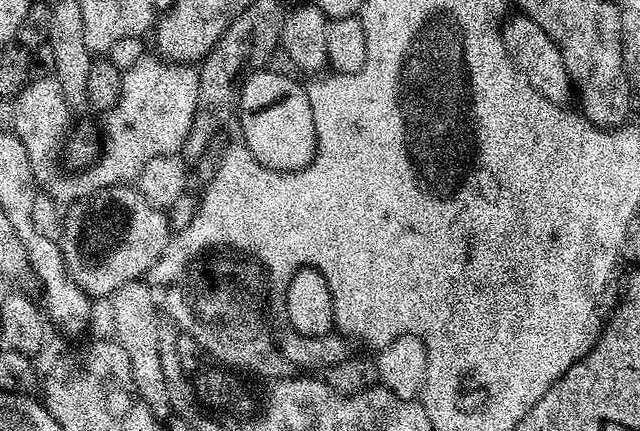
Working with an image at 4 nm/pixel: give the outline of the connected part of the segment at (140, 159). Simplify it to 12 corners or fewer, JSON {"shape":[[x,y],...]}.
{"shape":[[143,54],[122,73],[89,168],[48,177],[65,202],[178,154],[197,67]]}

